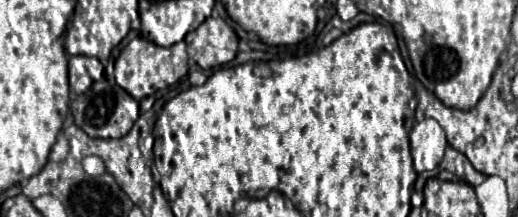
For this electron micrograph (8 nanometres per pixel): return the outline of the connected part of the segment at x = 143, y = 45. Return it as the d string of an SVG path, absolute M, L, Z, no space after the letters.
M142 37L132 39L116 59L116 83L132 95L136 101L142 97L147 97L154 93L154 90L160 90L170 86L178 79L182 79L188 73L188 54L185 41L176 43L172 47L160 47L152 41L144 41Z

